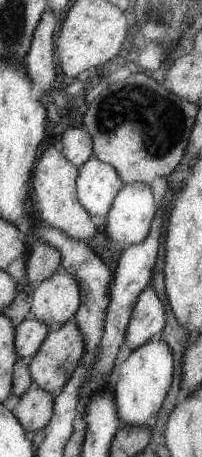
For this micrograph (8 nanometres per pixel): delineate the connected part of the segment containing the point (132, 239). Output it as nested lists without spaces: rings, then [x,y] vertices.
[[[125,184],[115,198],[115,205],[104,220],[108,237],[118,245],[142,243],[148,237],[150,223],[156,217],[156,201],[148,185]]]

